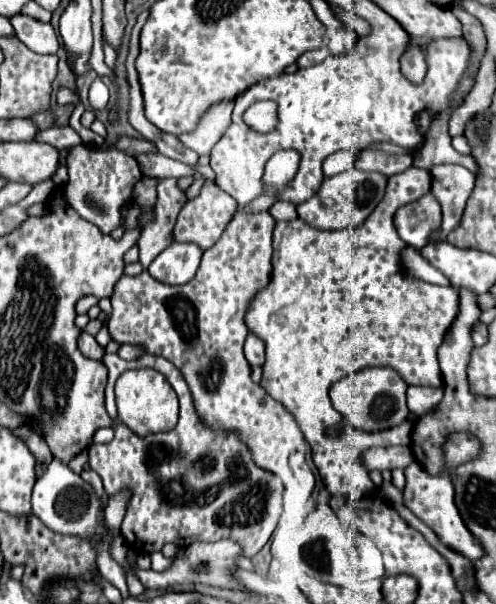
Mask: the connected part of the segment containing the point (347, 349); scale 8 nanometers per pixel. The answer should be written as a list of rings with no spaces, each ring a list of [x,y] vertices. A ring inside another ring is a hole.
[[[418,167],[392,175],[388,179],[386,197],[378,203],[374,213],[358,227],[316,229],[304,223],[300,217],[290,221],[278,221],[272,235],[270,283],[262,291],[258,291],[258,297],[254,297],[246,307],[246,327],[266,345],[262,387],[268,391],[270,397],[280,401],[296,417],[298,427],[302,429],[306,441],[312,447],[314,465],[328,489],[330,498],[348,495],[354,491],[372,491],[374,483],[362,463],[362,453],[370,447],[408,445],[414,427],[410,421],[404,421],[402,425],[398,425],[398,429],[390,429],[386,433],[358,433],[356,429],[344,425],[342,435],[330,435],[330,427],[342,425],[342,417],[338,417],[338,411],[332,407],[330,385],[366,367],[396,369],[408,387],[442,387],[444,383],[436,351],[458,317],[460,295],[454,287],[430,285],[408,273],[402,263],[402,251],[406,249],[406,245],[402,243],[392,225],[396,209],[430,193],[430,183],[430,171]]]

